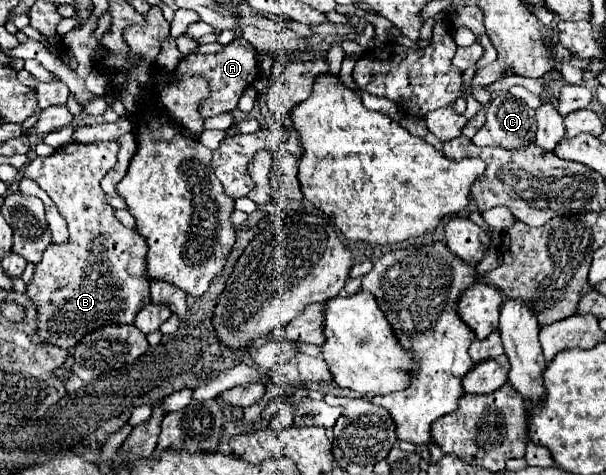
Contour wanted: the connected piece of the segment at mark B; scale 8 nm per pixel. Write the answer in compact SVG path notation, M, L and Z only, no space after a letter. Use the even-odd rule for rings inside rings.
M117 140L93 142L93 144L71 142L63 148L57 148L57 152L53 152L51 156L31 160L23 172L23 178L31 178L33 182L37 182L57 204L57 210L67 220L71 234L67 244L51 246L49 250L45 250L43 260L35 264L33 280L27 284L27 296L35 300L37 306L39 338L47 344L55 344L65 350L75 346L87 332L103 324L131 324L135 320L135 314L149 302L149 278L145 270L147 244L139 232L125 228L117 220L115 208L107 204L107 194L99 186L109 168L115 166L117 152L119 152Z

